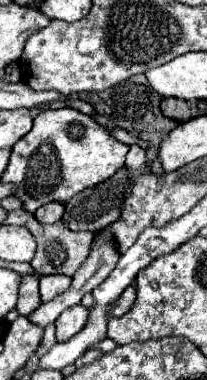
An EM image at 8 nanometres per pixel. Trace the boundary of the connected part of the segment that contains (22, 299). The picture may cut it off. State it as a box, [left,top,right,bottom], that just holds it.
[17,274,41,316]

